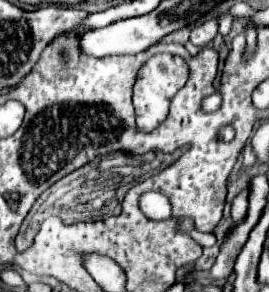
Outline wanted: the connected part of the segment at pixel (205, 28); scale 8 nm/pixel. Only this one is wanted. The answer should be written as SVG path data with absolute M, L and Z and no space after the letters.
M214 17L214 19L210 19L210 21L204 21L204 23L198 25L198 27L192 27L190 43L192 43L192 45L198 45L198 47L210 45L212 39L216 37L216 33L218 33L218 21L220 21L220 17Z

